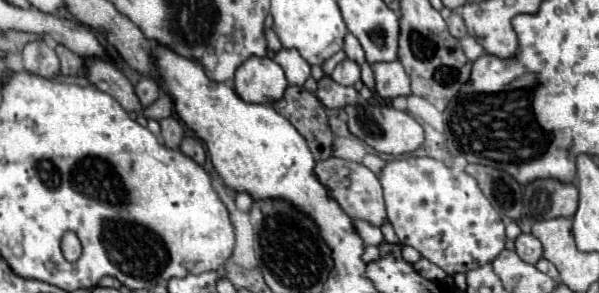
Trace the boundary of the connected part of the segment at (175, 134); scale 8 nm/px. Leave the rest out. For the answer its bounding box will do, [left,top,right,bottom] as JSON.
[160,116,184,150]

